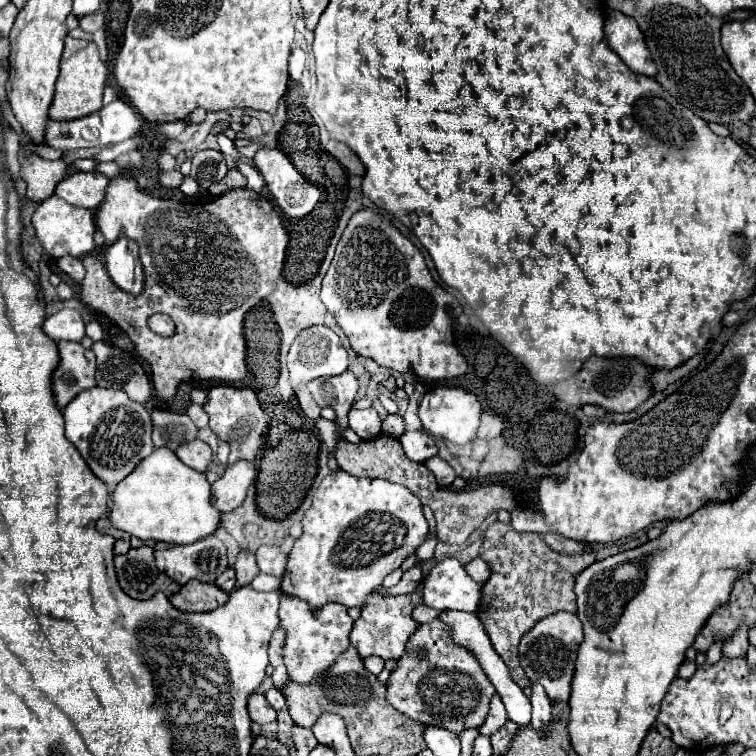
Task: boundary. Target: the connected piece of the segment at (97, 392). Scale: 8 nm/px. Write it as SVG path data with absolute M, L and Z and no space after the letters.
M89 388L77 394L63 410L65 438L79 450L91 472L107 486L119 484L143 458L153 452L151 416L143 404L133 402L125 392L113 388Z

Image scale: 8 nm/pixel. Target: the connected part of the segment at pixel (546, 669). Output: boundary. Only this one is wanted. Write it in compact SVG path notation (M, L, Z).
M557 612L543 618L537 624L537 628L533 628L521 638L521 646L519 646L521 666L525 668L529 680L537 680L539 684L543 684L551 700L569 700L571 680L575 670L575 656L581 642L583 642L581 622L571 612Z

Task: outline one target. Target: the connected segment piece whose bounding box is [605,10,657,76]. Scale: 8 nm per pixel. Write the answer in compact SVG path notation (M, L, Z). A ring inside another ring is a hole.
M609 10L605 20L605 36L609 40L609 46L633 72L645 76L657 76L657 66L653 64L651 52L633 18Z

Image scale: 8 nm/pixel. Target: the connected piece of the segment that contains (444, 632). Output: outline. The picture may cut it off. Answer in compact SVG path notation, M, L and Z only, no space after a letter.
M439 618L421 624L411 636L409 646L427 648L427 656L417 658L407 654L401 662L397 662L397 668L391 672L387 682L385 696L389 704L425 726L441 726L455 734L463 732L465 728L479 728L485 722L495 688L485 676L477 658L467 648L453 642L449 628L445 628Z

